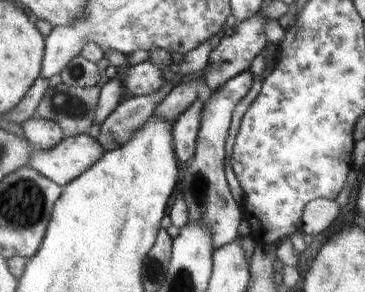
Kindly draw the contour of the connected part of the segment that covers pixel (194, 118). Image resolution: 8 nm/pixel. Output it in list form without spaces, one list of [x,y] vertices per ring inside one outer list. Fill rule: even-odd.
[[[197,98],[173,126],[176,158],[182,164],[194,158],[196,141],[202,124],[203,104],[204,101]]]

